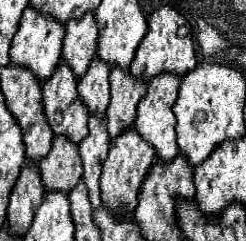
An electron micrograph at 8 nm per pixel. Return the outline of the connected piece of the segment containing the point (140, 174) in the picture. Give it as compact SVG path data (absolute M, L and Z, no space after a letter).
M133 125L131 129L125 129L121 137L115 137L109 143L109 155L103 163L103 173L101 173L101 199L107 205L107 209L111 209L113 213L123 213L123 211L133 211L137 207L137 193L153 159L155 159L153 145L143 141L143 137L135 131Z

